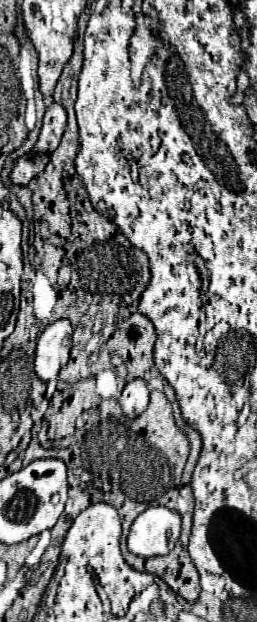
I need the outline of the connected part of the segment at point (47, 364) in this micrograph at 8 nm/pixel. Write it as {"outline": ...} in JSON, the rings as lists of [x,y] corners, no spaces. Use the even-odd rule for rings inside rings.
{"outline":[[[58,319],[48,323],[42,331],[36,347],[34,369],[42,381],[56,379],[60,369],[68,363],[72,349],[72,323],[68,319]]]}

